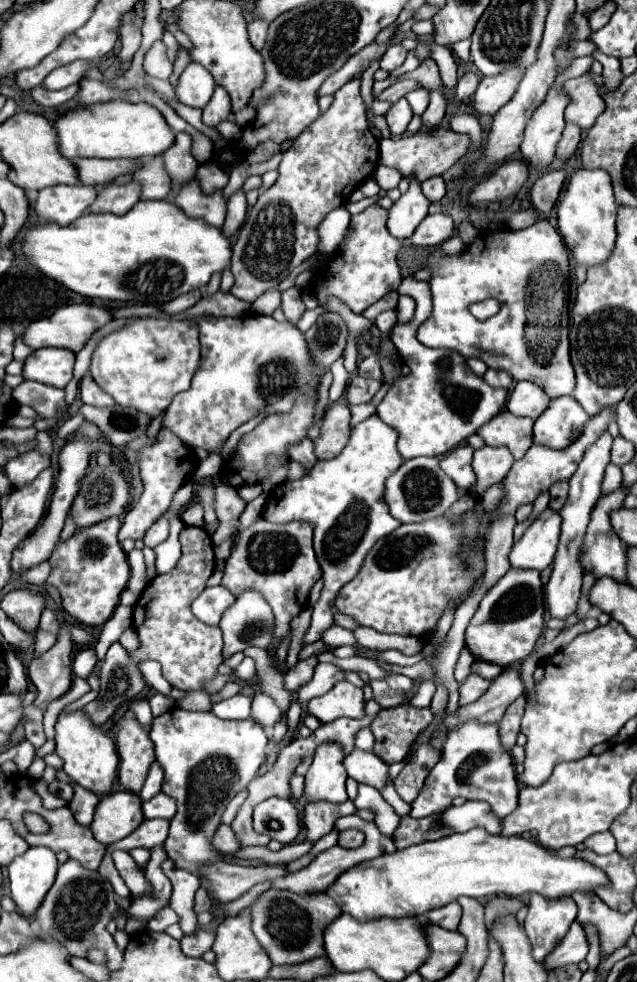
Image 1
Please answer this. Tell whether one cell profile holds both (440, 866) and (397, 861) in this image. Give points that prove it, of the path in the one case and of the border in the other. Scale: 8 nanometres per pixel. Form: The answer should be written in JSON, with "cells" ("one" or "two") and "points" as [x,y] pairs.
{"cells":"one","points":[[431,883]]}

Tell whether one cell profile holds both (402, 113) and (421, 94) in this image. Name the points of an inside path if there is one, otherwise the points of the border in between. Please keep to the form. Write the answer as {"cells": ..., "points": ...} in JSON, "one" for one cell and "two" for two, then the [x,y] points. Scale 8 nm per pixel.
{"cells":"two","points":[[405,97],[406,100],[408,100],[408,102],[410,103],[410,106],[412,107],[412,112],[415,115]]}

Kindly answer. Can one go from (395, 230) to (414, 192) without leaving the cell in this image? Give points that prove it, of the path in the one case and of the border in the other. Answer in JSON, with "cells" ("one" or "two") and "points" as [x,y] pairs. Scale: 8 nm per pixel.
{"cells":"one","points":[[403,217]]}

